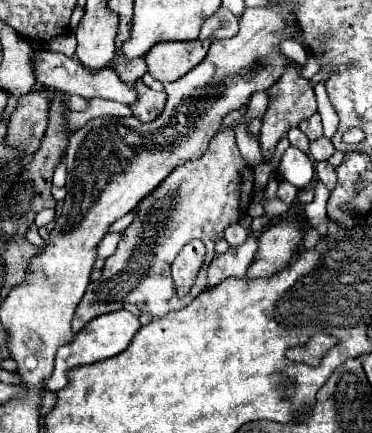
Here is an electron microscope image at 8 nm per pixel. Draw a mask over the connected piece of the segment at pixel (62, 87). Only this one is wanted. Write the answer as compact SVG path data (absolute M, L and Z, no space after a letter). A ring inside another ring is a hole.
M38 51L36 55L32 55L32 65L34 65L34 77L40 85L44 85L46 89L54 89L54 91L64 91L68 95L80 95L84 99L92 99L92 97L102 97L102 99L112 99L112 101L120 101L126 105L134 103L134 85L132 83L122 83L120 77L116 75L114 69L106 67L102 71L88 71L86 67L82 67L76 59L66 57L62 53L52 53L52 51Z

